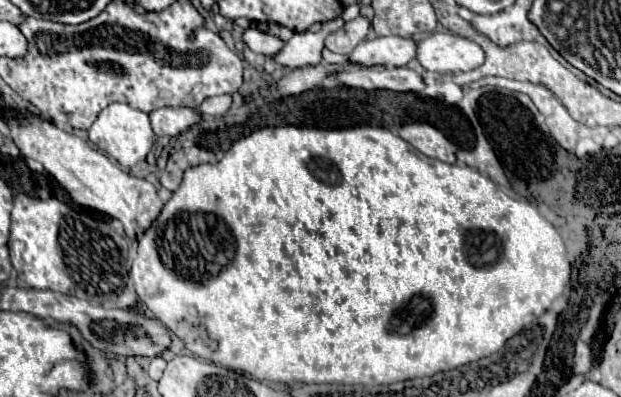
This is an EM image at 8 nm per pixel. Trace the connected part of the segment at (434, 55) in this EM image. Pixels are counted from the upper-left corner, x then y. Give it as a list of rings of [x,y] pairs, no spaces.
[[[433,33],[419,41],[417,61],[427,71],[459,73],[477,69],[485,61],[485,51],[467,37]]]

